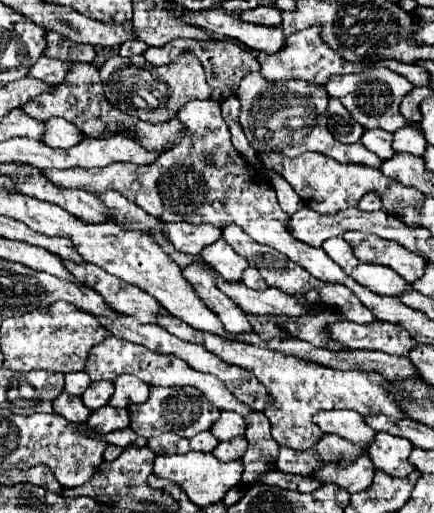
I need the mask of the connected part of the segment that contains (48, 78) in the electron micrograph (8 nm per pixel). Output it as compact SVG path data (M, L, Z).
M41 56L29 70L31 78L39 78L43 82L49 82L53 86L61 84L67 76L67 72L71 70L73 62L65 62L65 60L55 60L55 58L47 58Z

